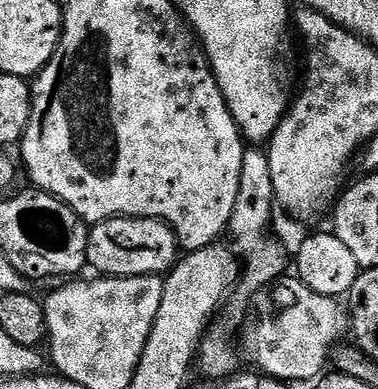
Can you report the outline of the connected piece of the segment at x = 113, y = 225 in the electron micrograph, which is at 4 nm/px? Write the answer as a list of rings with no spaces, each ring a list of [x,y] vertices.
[[[113,217],[90,225],[86,264],[103,277],[157,277],[174,268],[180,246],[174,230],[155,217]]]

